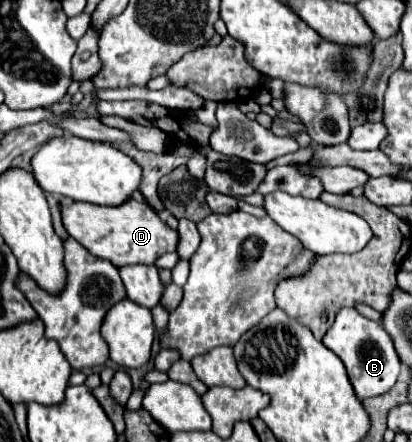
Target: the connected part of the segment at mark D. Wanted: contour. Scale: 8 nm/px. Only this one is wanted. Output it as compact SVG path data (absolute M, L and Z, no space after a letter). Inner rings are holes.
M131 195L131 199L127 199L127 203L121 203L119 207L95 207L91 203L73 201L71 205L61 207L61 217L67 233L73 239L77 239L89 253L99 259L111 261L115 267L133 263L153 265L159 255L175 251L179 243L177 231L167 227L147 205L147 201L137 195Z

